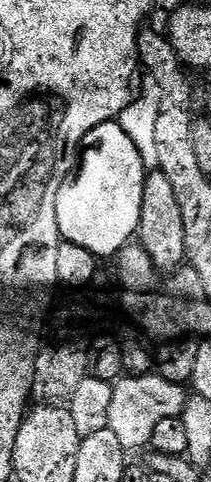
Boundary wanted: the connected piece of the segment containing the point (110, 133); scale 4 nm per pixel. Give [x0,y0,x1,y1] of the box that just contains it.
[57,121,145,257]

